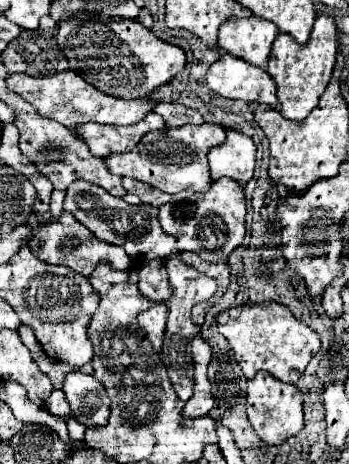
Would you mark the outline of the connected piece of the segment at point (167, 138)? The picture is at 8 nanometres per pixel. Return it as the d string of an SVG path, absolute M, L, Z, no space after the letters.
M200 124L200 126L180 126L180 128L162 128L142 136L134 150L124 154L110 154L104 158L106 168L118 176L130 176L140 182L146 182L160 192L176 194L182 190L206 192L212 184L208 172L208 152L214 146L220 146L226 140L226 130L218 124Z

